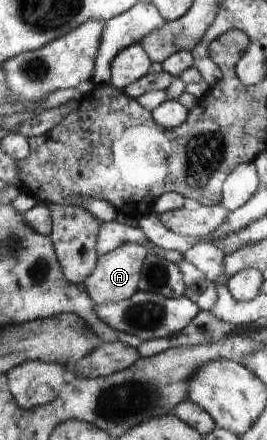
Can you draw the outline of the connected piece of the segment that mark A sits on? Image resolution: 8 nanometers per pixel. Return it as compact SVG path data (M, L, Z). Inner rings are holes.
M133 243L100 257L96 271L84 282L94 304L127 300L140 290L140 276L149 249Z

